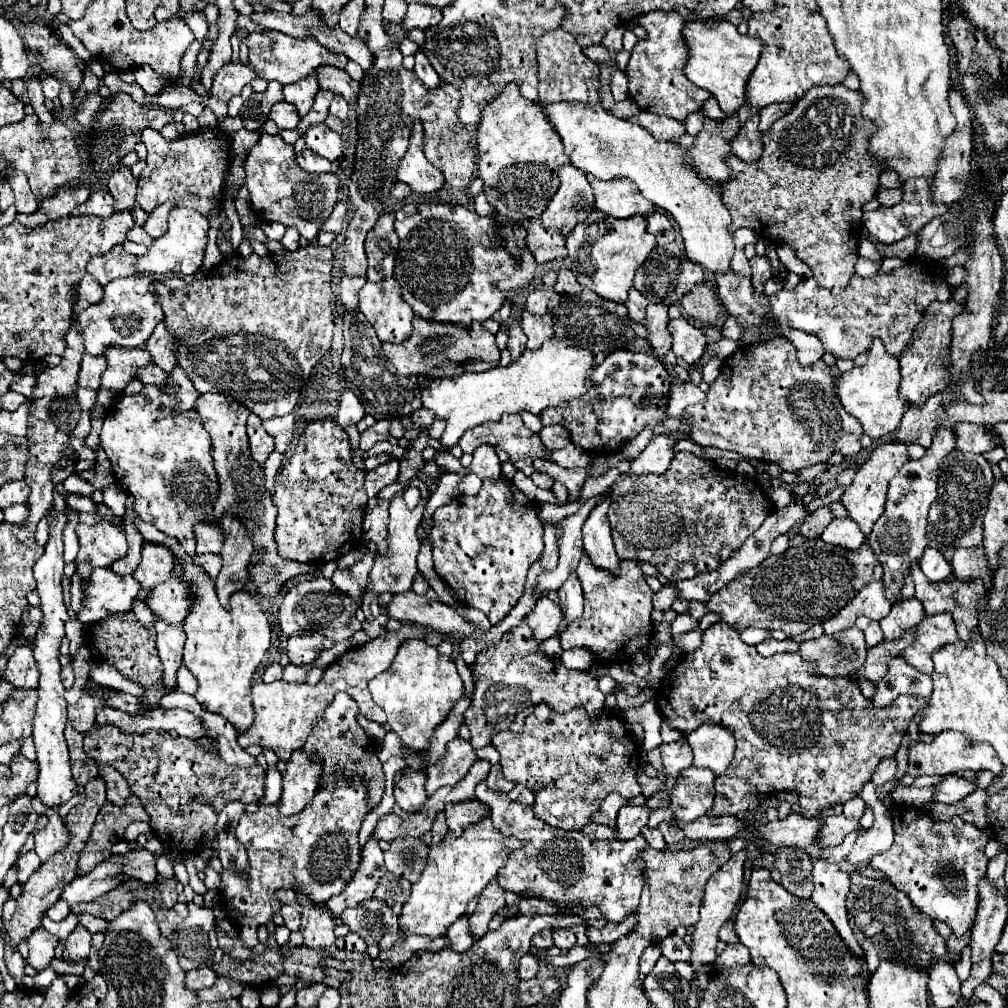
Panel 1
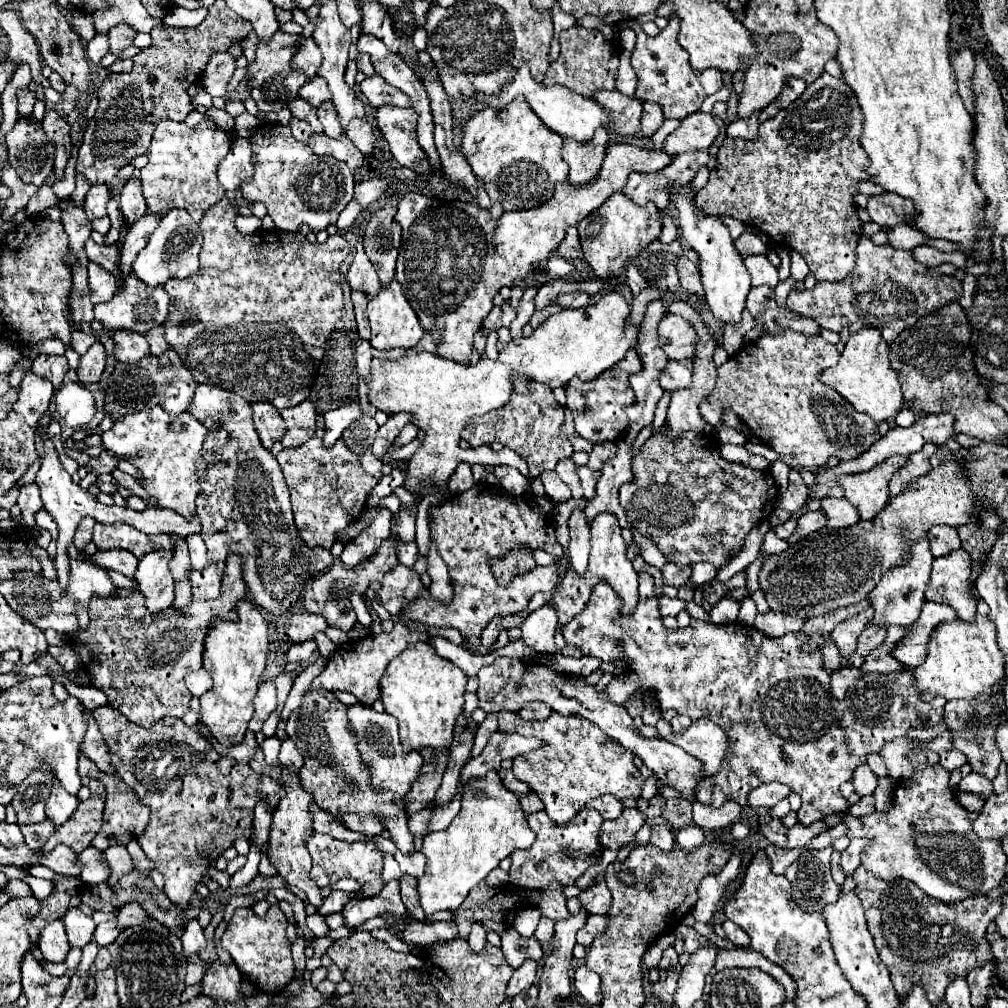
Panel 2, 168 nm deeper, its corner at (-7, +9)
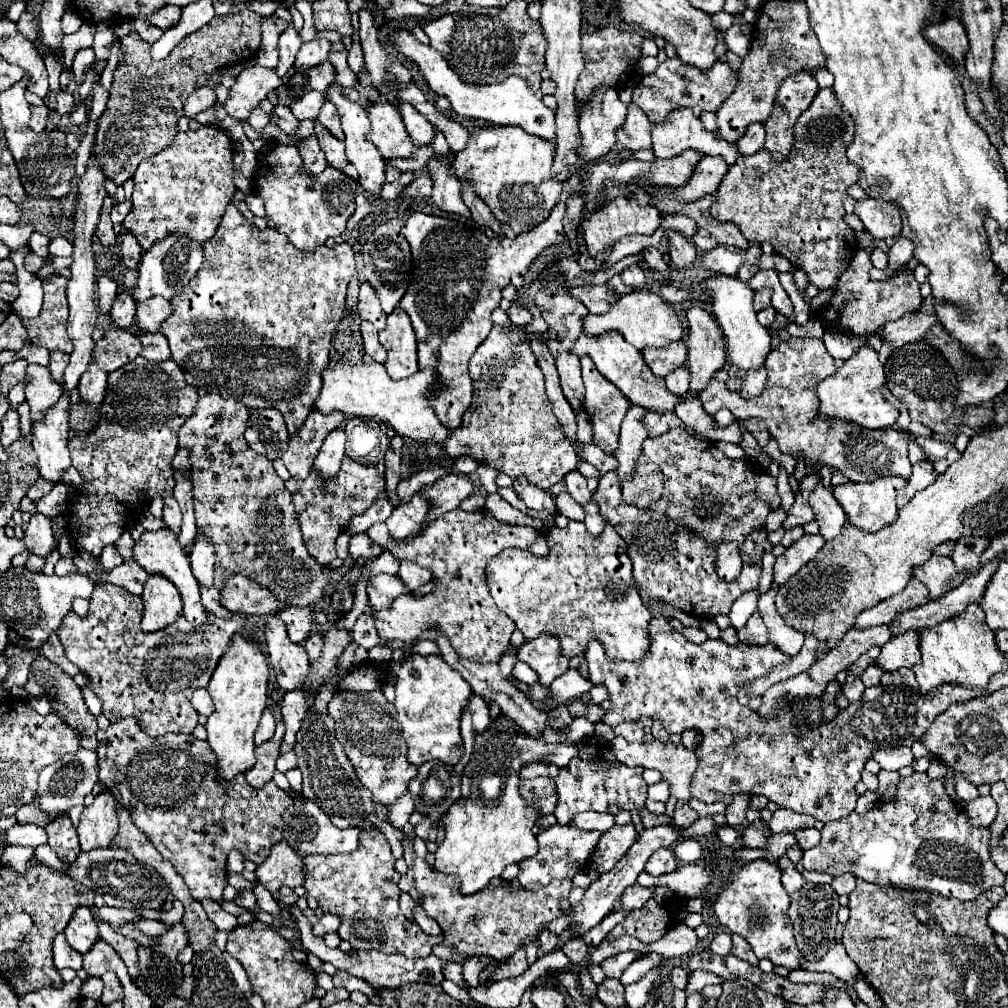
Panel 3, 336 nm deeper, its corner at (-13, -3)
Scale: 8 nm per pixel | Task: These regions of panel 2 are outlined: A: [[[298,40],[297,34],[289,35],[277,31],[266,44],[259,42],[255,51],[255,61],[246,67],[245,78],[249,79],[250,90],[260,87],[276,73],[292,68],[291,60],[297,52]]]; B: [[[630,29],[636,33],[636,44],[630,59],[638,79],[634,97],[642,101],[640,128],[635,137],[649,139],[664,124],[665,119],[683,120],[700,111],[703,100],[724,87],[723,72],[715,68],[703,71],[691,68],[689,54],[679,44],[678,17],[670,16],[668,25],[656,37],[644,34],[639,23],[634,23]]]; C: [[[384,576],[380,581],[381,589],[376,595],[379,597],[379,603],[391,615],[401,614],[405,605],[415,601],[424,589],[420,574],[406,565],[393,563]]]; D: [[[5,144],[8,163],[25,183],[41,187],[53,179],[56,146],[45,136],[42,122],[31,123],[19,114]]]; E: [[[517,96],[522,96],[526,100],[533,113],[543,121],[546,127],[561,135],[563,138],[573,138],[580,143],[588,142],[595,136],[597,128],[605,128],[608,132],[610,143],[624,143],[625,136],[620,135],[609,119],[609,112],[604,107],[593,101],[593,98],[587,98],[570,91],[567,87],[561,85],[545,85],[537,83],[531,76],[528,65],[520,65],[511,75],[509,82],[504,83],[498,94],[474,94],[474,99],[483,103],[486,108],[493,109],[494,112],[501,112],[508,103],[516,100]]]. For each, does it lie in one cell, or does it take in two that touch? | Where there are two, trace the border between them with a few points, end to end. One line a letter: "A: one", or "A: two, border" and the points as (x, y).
A: one
B: two, border (642, 102), (656, 102), (660, 106), (665, 118)
C: one
D: one
E: one

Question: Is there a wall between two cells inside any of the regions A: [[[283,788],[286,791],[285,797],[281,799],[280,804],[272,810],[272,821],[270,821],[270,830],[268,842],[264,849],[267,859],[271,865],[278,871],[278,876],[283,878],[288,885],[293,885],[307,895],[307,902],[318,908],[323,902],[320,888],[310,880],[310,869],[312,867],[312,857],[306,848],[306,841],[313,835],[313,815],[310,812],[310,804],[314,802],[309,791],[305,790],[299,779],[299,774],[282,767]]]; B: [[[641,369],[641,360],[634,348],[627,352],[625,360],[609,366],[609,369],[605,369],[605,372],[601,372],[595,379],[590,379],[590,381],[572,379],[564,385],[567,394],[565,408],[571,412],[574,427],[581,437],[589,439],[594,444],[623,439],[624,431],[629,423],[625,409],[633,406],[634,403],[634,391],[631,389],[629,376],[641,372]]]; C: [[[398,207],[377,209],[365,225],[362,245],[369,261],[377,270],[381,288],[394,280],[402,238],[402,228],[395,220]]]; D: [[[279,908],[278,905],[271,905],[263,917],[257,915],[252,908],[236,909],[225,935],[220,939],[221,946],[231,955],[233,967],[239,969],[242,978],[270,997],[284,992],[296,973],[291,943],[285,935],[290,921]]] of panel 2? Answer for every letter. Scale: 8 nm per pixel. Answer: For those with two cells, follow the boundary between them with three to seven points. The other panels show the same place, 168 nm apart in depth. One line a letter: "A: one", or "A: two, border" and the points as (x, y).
A: one
B: one
C: one
D: one

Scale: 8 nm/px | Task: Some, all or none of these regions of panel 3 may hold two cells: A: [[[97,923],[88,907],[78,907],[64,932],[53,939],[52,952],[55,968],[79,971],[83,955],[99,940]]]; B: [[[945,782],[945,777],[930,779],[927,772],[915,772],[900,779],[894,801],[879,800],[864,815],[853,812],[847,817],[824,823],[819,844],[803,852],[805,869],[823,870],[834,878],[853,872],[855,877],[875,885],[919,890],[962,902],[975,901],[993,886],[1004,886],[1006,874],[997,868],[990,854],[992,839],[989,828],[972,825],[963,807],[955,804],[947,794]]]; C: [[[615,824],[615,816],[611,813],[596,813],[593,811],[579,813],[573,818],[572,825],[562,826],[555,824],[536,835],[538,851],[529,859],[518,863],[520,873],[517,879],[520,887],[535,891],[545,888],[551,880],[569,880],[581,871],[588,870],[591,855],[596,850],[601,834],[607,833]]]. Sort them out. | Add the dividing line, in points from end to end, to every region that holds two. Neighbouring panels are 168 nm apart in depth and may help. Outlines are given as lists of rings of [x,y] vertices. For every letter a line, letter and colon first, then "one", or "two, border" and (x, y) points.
A: two, border (64, 932), (66, 940), (82, 956)
B: one
C: two, border (572, 825), (586, 830), (593, 829), (601, 833)

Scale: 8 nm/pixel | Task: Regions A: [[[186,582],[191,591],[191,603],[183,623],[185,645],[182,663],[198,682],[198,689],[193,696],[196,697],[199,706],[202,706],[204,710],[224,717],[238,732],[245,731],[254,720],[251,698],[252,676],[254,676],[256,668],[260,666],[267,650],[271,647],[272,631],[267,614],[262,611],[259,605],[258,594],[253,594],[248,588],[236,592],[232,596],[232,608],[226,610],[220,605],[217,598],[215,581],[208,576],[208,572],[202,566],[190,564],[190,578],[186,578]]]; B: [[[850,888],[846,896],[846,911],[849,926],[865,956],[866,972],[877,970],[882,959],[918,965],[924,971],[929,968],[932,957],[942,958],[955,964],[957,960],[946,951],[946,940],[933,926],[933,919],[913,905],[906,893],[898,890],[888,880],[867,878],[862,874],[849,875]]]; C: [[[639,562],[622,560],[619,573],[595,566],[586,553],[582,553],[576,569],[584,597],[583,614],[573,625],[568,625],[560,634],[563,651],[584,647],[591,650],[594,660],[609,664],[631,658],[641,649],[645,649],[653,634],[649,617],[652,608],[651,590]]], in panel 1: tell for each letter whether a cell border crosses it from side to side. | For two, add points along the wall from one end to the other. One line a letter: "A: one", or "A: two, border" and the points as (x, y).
A: one
B: one
C: one

